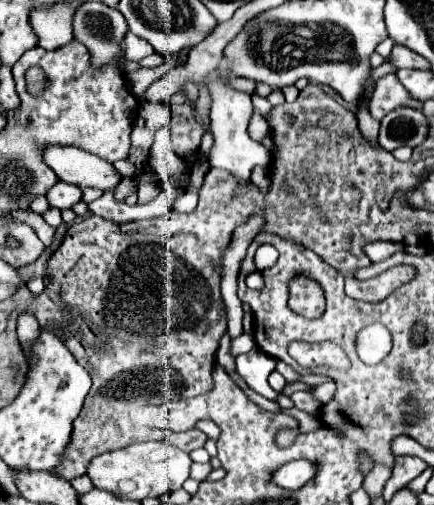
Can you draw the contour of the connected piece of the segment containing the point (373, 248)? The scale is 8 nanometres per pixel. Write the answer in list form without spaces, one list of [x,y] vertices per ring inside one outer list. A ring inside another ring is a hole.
[[[376,240],[376,242],[368,242],[362,246],[362,252],[376,264],[376,262],[382,262],[386,260],[388,256],[392,256],[394,252],[398,250],[404,250],[402,244],[396,244],[396,242],[384,242],[384,240]]]

